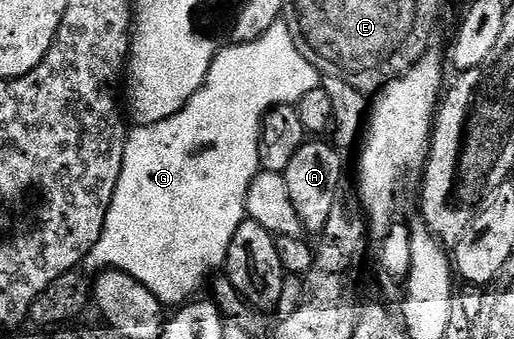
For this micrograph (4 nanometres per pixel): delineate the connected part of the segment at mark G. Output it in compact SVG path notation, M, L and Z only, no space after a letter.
M283 22L275 24L261 38L257 38L248 44L232 43L230 45L231 48L225 49L224 52L222 49L215 57L213 66L207 75L206 84L197 90L197 94L193 94L193 98L189 103L175 114L173 118L167 118L165 122L157 122L156 124L135 126L127 133L127 145L125 146L125 158L123 159L123 169L121 170L119 185L107 215L105 230L101 234L97 246L91 252L90 259L103 264L99 266L102 266L104 269L128 272L130 276L141 281L158 298L160 304L164 306L170 306L170 304L175 304L174 306L186 305L194 297L191 295L202 286L203 279L214 268L222 269L226 265L229 246L247 216L249 188L261 171L259 162L259 133L263 131L264 116L277 104L298 105L305 94L314 88L320 87L321 75L319 76L318 70L303 57L304 49L297 43L296 33L292 29L291 33L285 24Z

